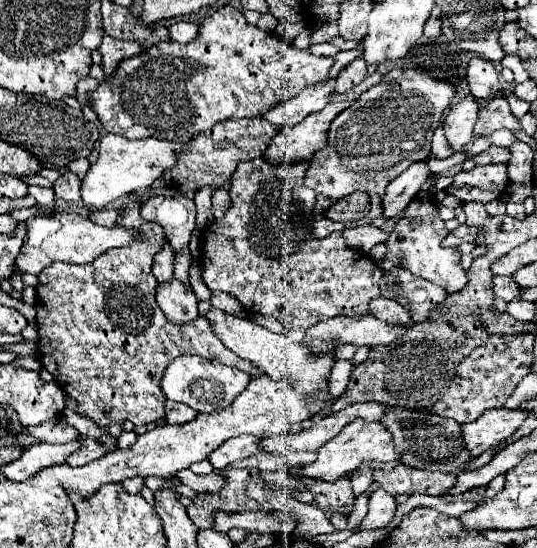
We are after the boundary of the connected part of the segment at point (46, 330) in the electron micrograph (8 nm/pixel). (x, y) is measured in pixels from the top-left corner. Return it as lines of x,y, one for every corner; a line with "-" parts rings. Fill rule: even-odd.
131,201
123,207
123,215
117,219
123,227
135,227
145,237
137,243
131,243
121,249
109,249
101,257
97,257
89,265
69,265
69,263
53,263
39,273
37,291
37,327
39,327
39,361
51,371
57,383
63,387
67,395
79,401
79,413
91,417
101,427
111,423
129,419
135,425
155,423
159,417
165,415
165,397
161,391
161,379
167,365
183,355
193,353
207,359
217,359
229,367
237,367
247,371
249,375
261,375
257,367
249,361
237,357
229,351
217,335
213,335
213,327
209,327
209,319
197,317
191,323
175,325
169,323
155,303
155,289
157,281
151,275
151,263
157,251
161,251
165,241
165,231
157,223
145,223
139,215
139,203

